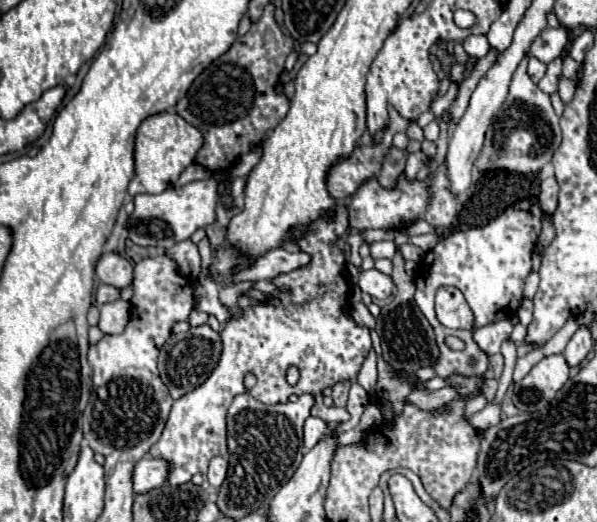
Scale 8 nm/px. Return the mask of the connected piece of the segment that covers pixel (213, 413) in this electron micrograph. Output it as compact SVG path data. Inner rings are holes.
M339 201L339 205L333 207L333 215L315 219L303 237L291 235L289 239L297 243L301 251L311 255L311 263L271 279L277 289L269 293L265 301L243 309L239 317L225 323L221 331L221 355L217 367L203 385L173 401L163 435L151 447L153 457L161 457L171 463L171 485L191 481L195 473L205 475L211 457L229 455L225 417L233 397L245 391L245 373L255 373L257 385L249 393L267 405L287 403L291 393L315 395L339 381L357 377L371 351L371 337L367 327L357 325L353 317L345 313L349 309L351 283L345 271L345 253L335 245L335 241L345 235L347 227L347 207ZM291 365L301 371L301 379L295 387L291 387L285 379L285 371Z

